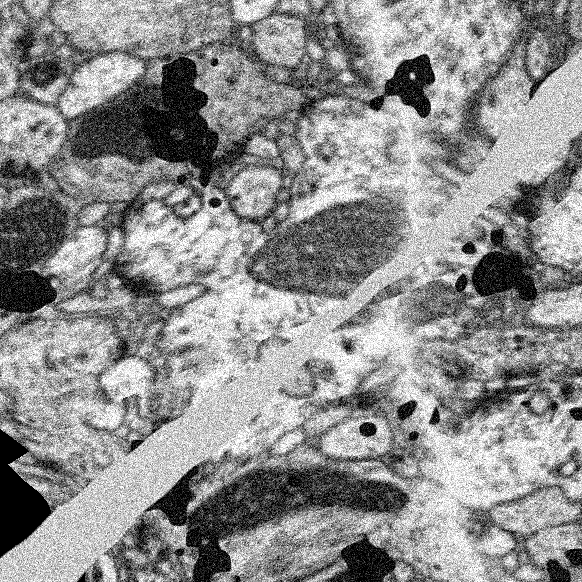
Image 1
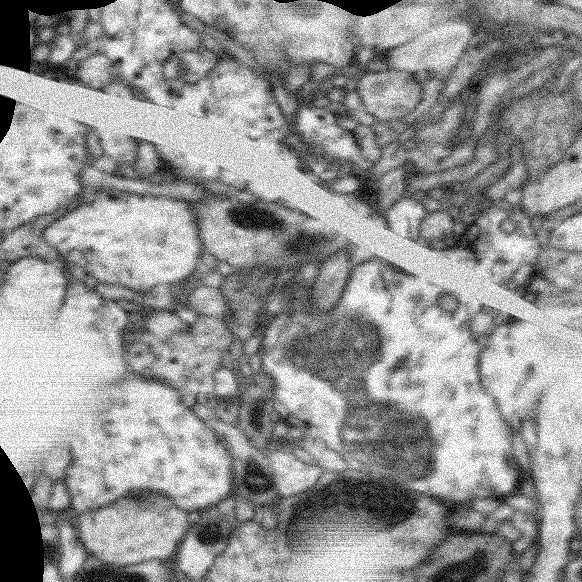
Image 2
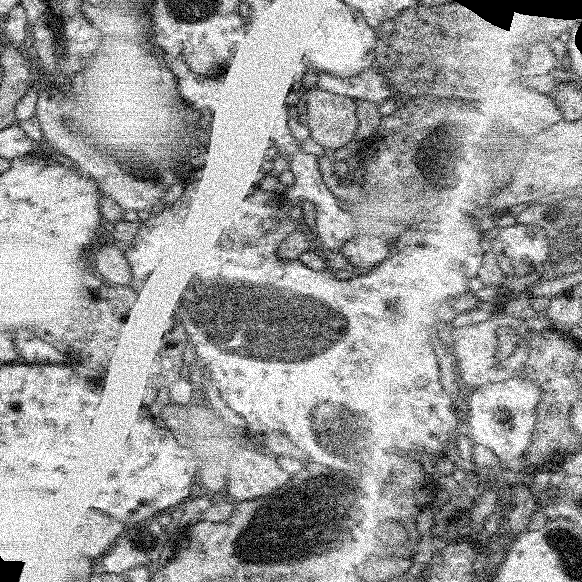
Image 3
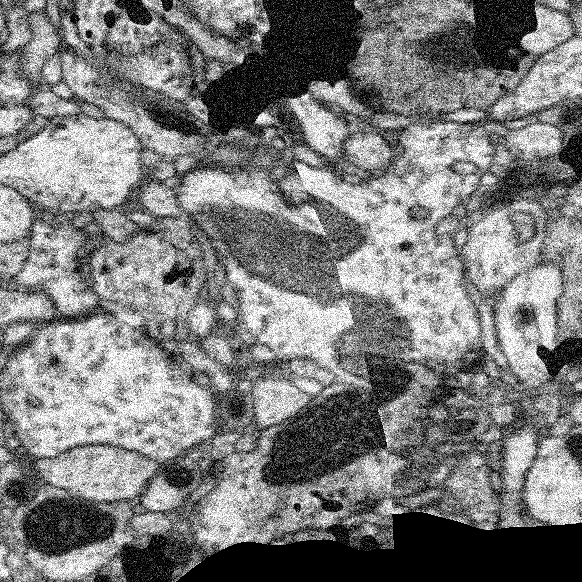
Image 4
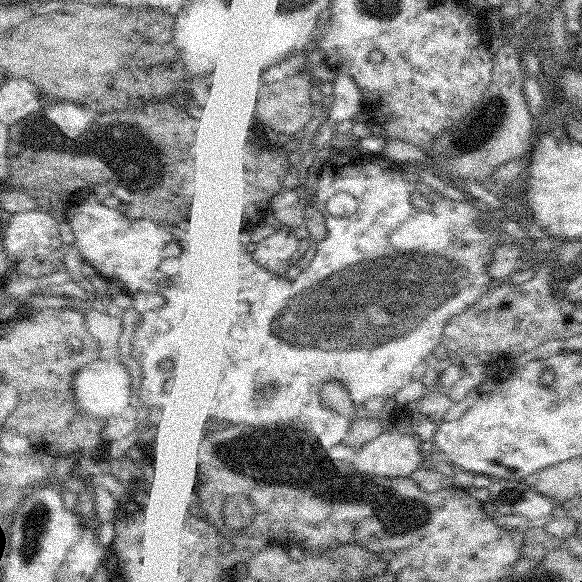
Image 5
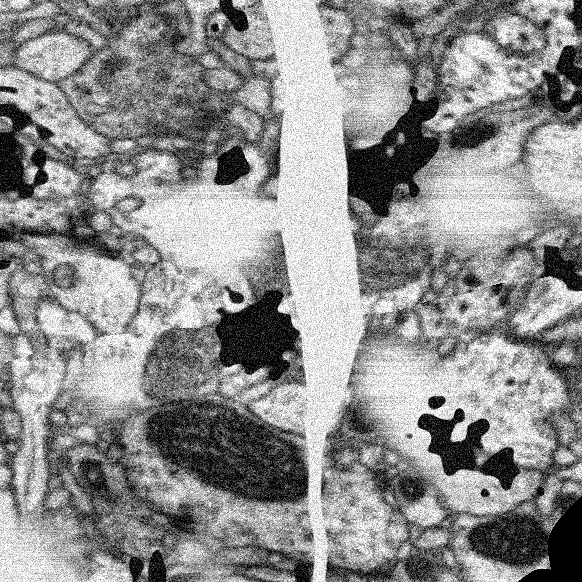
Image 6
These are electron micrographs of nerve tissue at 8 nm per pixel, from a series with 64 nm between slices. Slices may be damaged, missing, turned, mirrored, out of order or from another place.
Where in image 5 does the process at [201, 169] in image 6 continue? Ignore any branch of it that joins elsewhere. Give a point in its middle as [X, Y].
[276, 249]

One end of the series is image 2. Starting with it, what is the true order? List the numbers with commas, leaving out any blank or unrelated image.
2, 6, 4, 3, 5, 1

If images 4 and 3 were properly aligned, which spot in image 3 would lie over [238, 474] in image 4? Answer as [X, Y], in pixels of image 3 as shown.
[207, 546]

